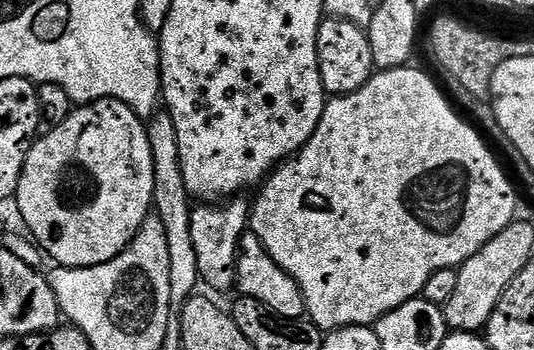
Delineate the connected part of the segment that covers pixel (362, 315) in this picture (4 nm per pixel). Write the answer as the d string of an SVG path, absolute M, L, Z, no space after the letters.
M411 68L376 72L357 91L332 96L323 106L317 131L313 131L313 135L303 144L296 156L282 162L267 180L262 182L258 190L259 198L256 199L255 205L253 201L249 209L250 232L257 235L265 251L299 284L307 308L306 316L324 331L344 329L350 325L374 326L375 322L389 311L401 307L407 301L416 300L422 294L425 283L429 283L429 275L433 275L433 271L458 269L470 257L477 255L477 251L481 251L481 247L485 247L489 239L505 231L505 227L509 227L517 217L516 186L508 170L501 161L499 166L498 159L487 150L486 143L474 129L476 126L466 125L455 114L454 107L447 102L446 95L435 86L434 79L419 69Z

